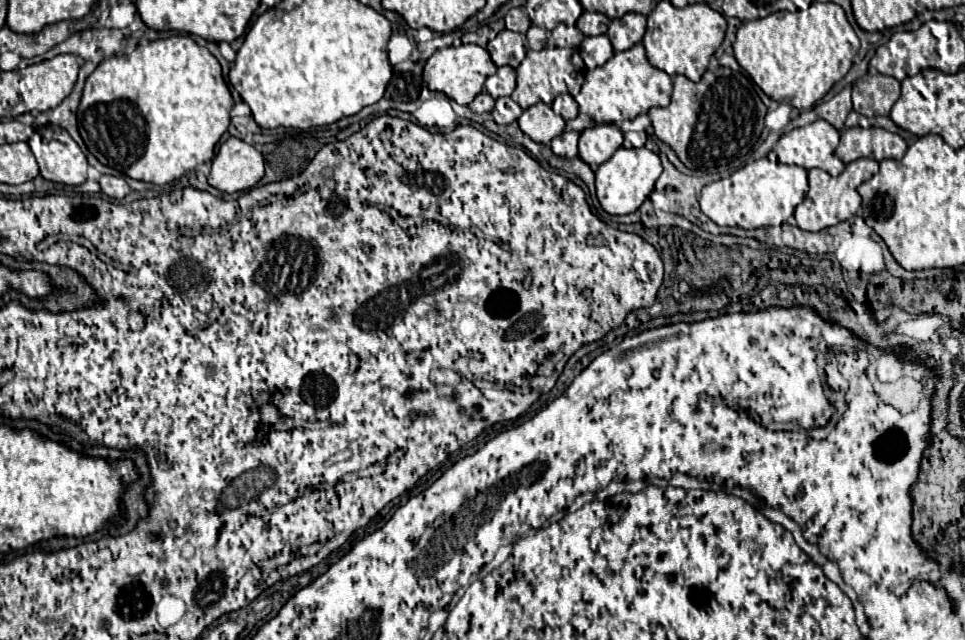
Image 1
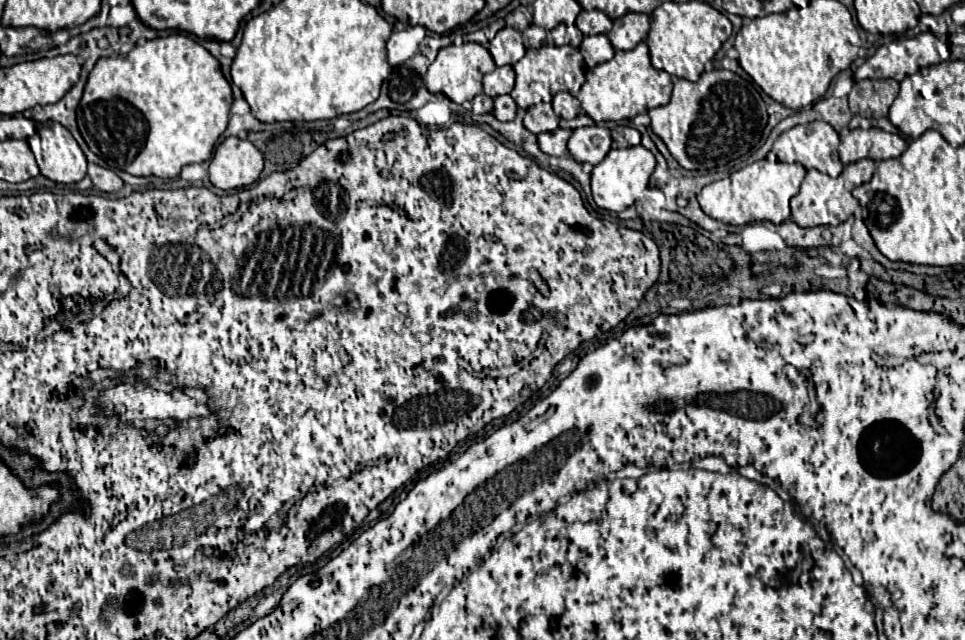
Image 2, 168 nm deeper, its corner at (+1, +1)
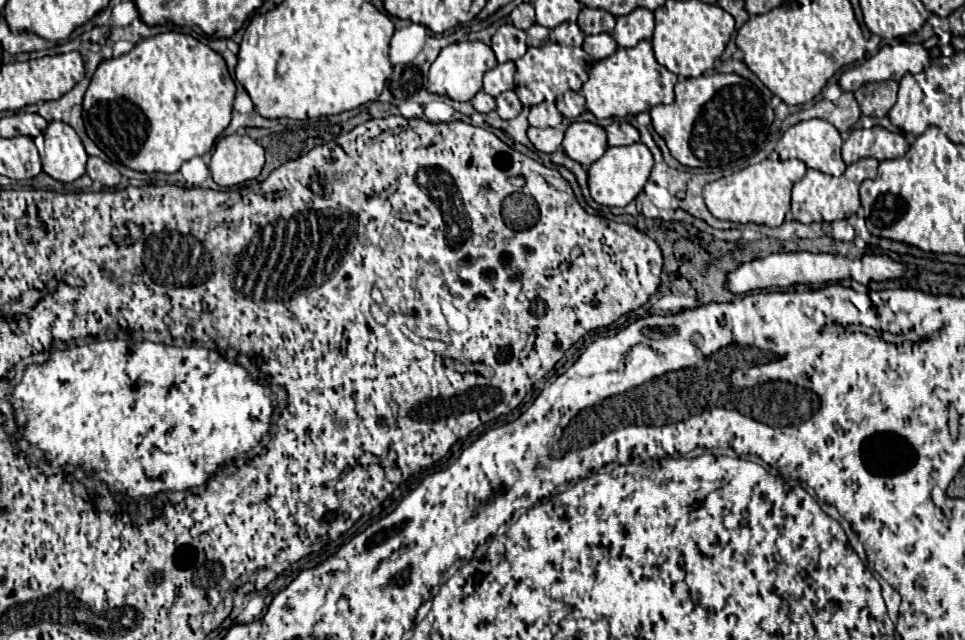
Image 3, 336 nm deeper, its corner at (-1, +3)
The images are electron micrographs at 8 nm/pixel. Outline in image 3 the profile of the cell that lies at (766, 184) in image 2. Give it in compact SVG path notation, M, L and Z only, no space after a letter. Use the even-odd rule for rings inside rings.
M762 160L754 166L748 166L740 172L734 172L726 178L710 182L704 186L704 202L710 214L718 220L730 222L756 222L766 226L780 226L786 212L790 210L790 190L806 174L806 164L800 160Z

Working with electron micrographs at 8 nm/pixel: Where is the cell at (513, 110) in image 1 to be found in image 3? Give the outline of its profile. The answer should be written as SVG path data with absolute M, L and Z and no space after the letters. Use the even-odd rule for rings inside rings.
M514 90L502 92L496 98L496 112L498 112L500 118L506 118L506 120L510 120L510 118L514 118L514 116L518 116L522 112L522 102L516 96Z

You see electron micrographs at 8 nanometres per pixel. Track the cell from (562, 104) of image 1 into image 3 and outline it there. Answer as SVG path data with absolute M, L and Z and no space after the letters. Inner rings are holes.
M566 92L556 103L563 117L575 118L586 111L585 98L577 92Z

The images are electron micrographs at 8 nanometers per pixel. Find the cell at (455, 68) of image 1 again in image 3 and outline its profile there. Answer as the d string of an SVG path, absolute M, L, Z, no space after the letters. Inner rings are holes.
M456 42L456 44L450 44L438 54L434 64L430 66L428 92L448 96L456 102L468 102L470 98L474 98L476 92L482 90L482 76L488 70L492 70L496 64L498 62L496 62L496 56L494 56L492 48L486 46L484 42Z

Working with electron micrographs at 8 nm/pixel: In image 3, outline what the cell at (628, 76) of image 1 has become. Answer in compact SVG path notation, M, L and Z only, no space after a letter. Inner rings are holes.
M642 40L634 48L618 48L614 56L596 62L580 94L586 98L586 108L596 118L626 118L650 110L662 102L672 104L676 80L676 74L656 62L652 44L648 40Z

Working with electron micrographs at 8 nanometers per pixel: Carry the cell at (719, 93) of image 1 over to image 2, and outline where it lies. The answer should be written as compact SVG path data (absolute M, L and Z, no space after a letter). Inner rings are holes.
M730 70L704 72L698 82L678 78L666 106L652 108L652 132L662 138L672 158L686 170L734 172L744 166L754 146L762 138L768 122L766 102L752 80L744 80Z

